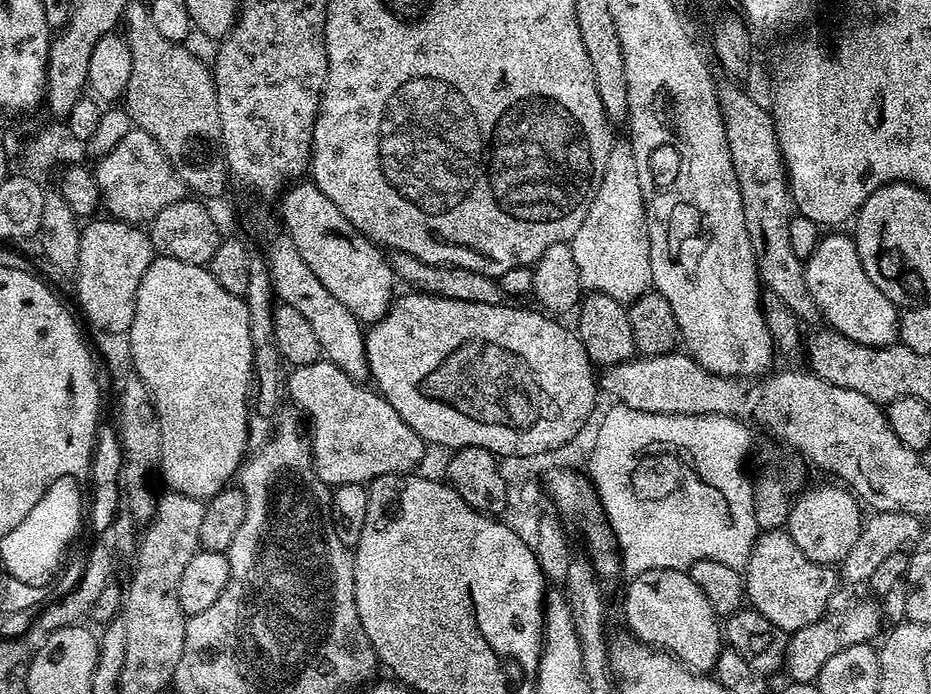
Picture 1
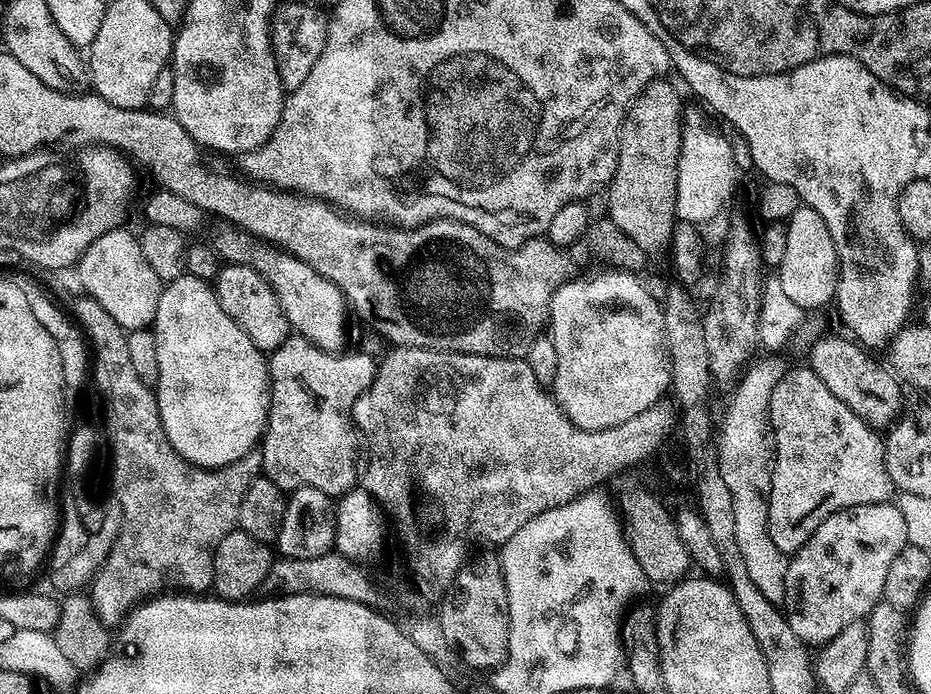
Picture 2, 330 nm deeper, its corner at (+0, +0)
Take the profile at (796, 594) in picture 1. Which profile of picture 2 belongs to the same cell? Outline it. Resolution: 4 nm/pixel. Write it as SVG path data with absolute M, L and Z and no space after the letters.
M895 503L863 504L830 514L830 518L823 520L818 530L810 534L808 541L797 552L791 553L788 561L782 611L788 617L790 630L794 630L806 645L823 646L834 638L834 634L850 626L850 622L864 620L872 607L881 603L890 562L898 558L907 544L906 523Z

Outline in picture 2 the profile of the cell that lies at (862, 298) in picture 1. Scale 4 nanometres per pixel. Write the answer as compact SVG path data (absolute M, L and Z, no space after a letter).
M801 206L794 210L786 223L786 254L778 269L779 287L803 310L820 308L823 304L831 305L836 298L840 259L834 246L834 238L830 238L830 230L826 230L826 222L822 222L822 214L818 214L818 210L813 208Z

